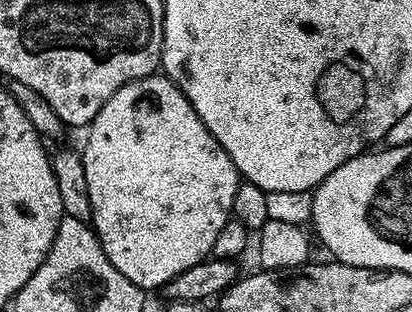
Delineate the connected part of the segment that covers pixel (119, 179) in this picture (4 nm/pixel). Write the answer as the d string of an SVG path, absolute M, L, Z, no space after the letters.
M163 75L143 77L126 83L118 87L118 91L110 95L110 99L106 99L102 111L98 111L91 125L87 126L86 133L88 133L88 138L84 141L82 156L85 165L86 187L89 189L90 207L92 208L90 224L96 231L96 238L100 240L102 251L106 251L106 259L110 259L110 263L114 263L114 267L118 267L118 271L122 271L122 275L130 279L130 283L134 283L145 291L159 290L170 279L182 275L186 267L194 267L200 261L205 260L211 254L214 239L218 239L218 231L222 231L222 227L226 227L226 223L232 217L234 191L241 185L242 178L236 171L236 164L232 162L230 155L222 147L222 143L218 143L218 139L210 135L206 123L202 123L198 111L194 111L190 99L186 99L184 92Z

